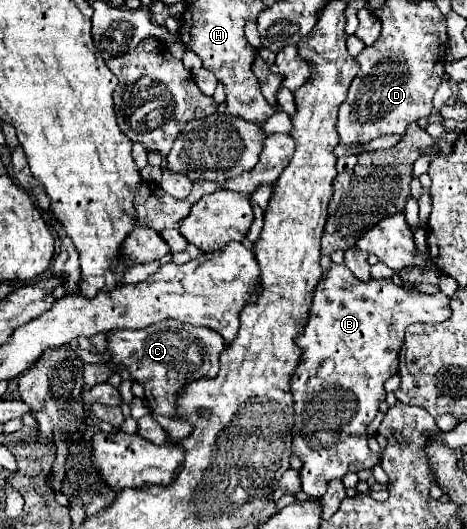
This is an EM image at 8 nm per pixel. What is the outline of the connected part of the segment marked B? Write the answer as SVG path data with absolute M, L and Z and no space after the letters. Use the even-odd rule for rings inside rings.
M332 264L330 272L320 278L312 294L308 322L302 334L294 338L294 342L302 348L302 356L290 380L296 412L296 422L292 430L292 450L304 462L304 466L300 468L300 478L304 482L302 490L306 494L322 496L330 480L344 478L348 472L358 474L360 470L370 470L374 464L378 464L378 454L374 454L368 448L366 430L378 412L378 404L386 396L384 382L398 370L398 356L404 332L414 322L440 324L446 318L450 318L448 302L450 298L442 292L430 296L416 290L404 290L392 280L372 280L364 284L358 278L354 278L354 274L350 274L350 270L344 264Z

